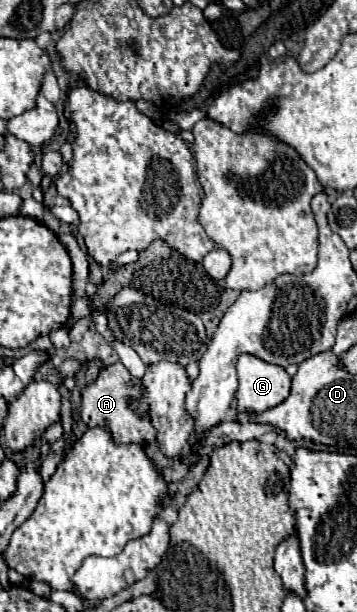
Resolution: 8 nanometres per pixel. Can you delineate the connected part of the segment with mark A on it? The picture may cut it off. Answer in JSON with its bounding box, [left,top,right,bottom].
[81,363,155,445]

